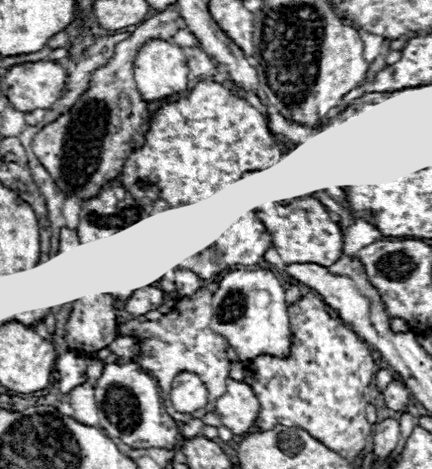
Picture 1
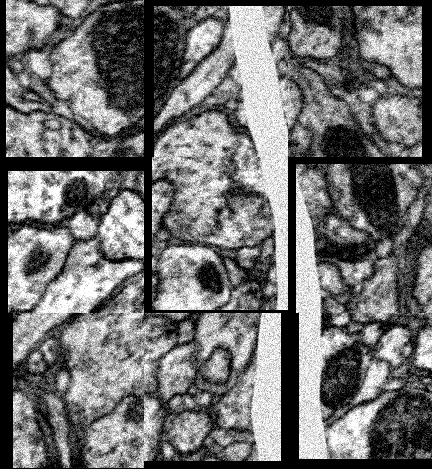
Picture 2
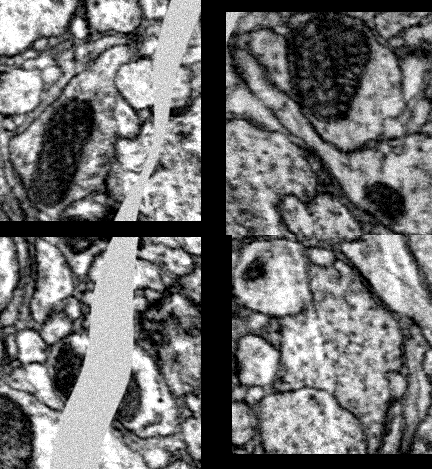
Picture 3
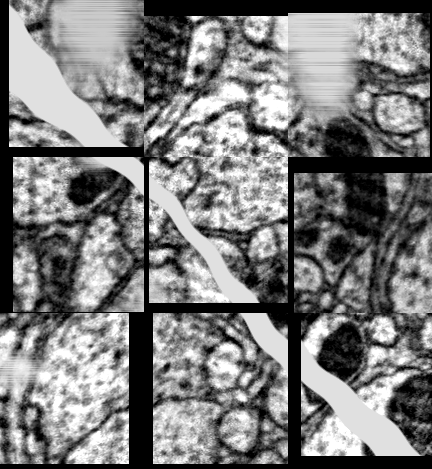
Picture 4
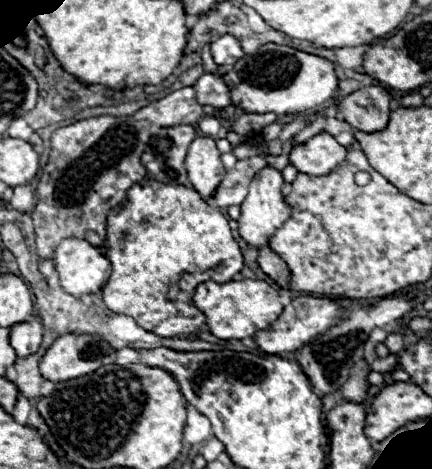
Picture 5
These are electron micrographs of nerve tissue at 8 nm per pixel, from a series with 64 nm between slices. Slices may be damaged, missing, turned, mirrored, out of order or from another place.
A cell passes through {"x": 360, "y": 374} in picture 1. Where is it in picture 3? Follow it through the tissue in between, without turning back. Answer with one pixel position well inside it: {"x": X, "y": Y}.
{"x": 345, "y": 344}

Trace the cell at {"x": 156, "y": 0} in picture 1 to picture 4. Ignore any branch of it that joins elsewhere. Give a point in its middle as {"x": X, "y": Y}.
{"x": 257, "y": 28}

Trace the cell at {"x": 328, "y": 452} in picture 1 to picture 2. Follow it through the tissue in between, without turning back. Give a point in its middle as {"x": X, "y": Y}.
{"x": 129, "y": 459}

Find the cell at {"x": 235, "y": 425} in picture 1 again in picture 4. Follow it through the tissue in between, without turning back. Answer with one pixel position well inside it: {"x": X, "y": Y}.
{"x": 225, "y": 364}

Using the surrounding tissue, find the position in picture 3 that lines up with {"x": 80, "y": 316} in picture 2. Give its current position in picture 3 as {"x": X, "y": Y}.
{"x": 388, "y": 314}

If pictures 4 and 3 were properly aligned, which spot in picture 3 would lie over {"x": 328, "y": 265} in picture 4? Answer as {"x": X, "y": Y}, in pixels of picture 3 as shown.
{"x": 87, "y": 256}

